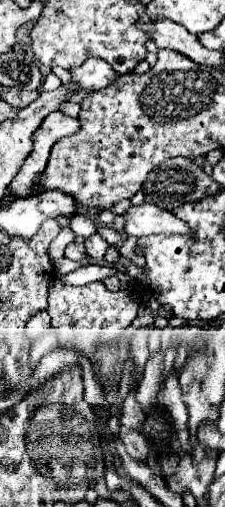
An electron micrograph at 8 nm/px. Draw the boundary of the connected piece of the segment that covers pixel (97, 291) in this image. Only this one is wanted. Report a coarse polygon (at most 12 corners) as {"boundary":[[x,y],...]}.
{"boundary":[[102,282],[48,288],[52,326],[118,324],[138,304]]}

